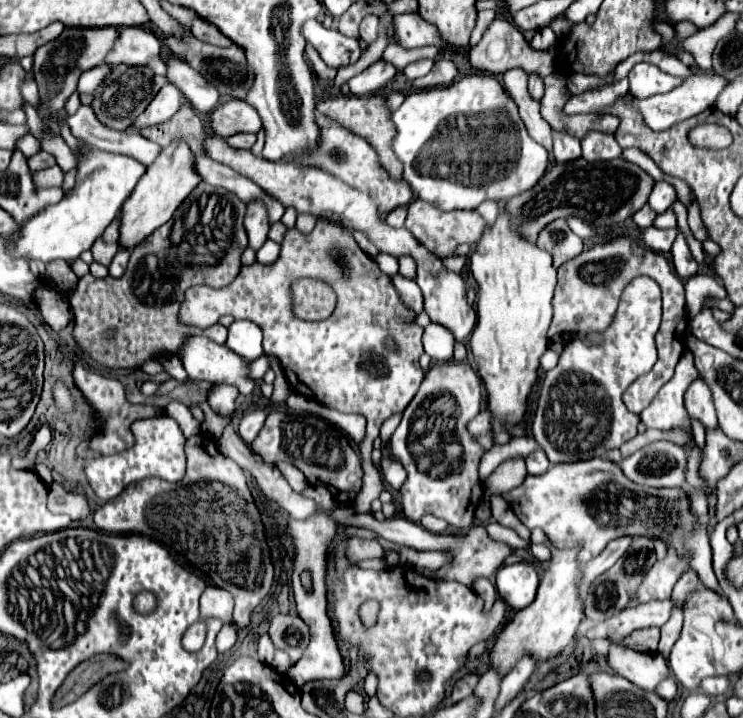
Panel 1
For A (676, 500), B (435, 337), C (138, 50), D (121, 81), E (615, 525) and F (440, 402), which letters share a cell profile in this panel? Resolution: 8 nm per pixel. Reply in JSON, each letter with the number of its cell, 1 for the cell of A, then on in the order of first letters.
{"A":1,"B":2,"C":3,"D":4,"E":1,"F":5}

